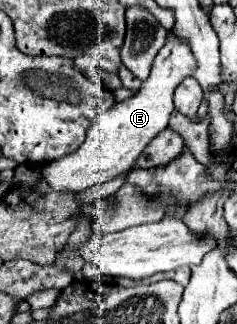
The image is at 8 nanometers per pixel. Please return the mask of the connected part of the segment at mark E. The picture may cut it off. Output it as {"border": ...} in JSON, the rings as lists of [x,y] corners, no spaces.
{"border":[[[170,32],[164,48],[158,52],[154,60],[148,80],[142,82],[140,90],[132,98],[118,102],[108,112],[100,114],[98,122],[88,130],[86,140],[80,144],[76,152],[52,160],[42,168],[42,180],[46,180],[48,186],[56,192],[82,192],[130,170],[136,158],[148,146],[148,142],[154,136],[158,136],[164,128],[168,128],[168,118],[174,112],[172,94],[176,86],[194,72],[194,68],[196,62],[192,52],[182,42],[176,42],[176,36],[172,36]]]}

